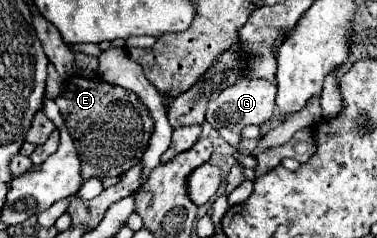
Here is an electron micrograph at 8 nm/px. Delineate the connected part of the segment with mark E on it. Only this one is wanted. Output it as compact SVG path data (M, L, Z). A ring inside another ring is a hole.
M74 75L66 81L62 95L58 95L54 101L60 107L68 133L74 139L84 181L90 177L104 179L124 175L130 167L140 163L154 129L154 121L136 93L118 85L110 85L100 77L88 79Z

